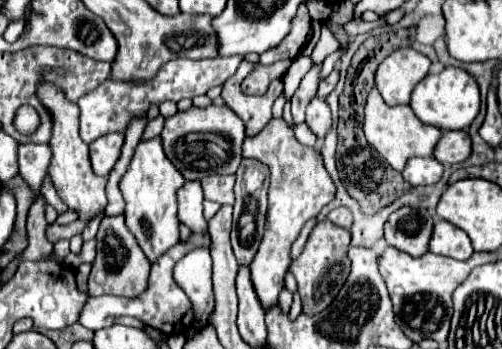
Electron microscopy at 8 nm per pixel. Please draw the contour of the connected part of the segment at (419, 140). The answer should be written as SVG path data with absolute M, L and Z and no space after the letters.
M372 88L370 94L368 94L366 108L364 108L362 130L364 130L364 136L366 136L368 144L372 144L384 156L384 160L398 172L404 168L408 156L432 156L434 146L442 136L440 128L422 124L414 116L410 106L406 106L406 104L388 106L388 104L384 104L384 100L382 100L382 96L380 96L380 92L376 88Z

